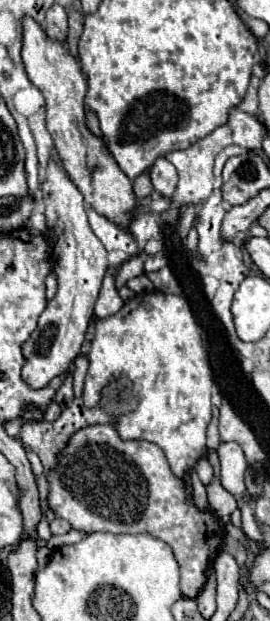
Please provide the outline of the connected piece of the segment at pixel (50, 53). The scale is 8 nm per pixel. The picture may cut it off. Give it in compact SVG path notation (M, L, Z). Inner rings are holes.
M30 17L22 19L24 25L24 45L22 45L22 61L26 65L28 79L42 91L46 97L46 127L56 143L56 151L62 159L64 171L74 181L74 185L82 191L84 201L110 223L128 231L134 221L140 201L132 189L132 181L122 173L122 169L114 163L114 157L106 151L104 137L96 137L86 127L84 117L84 93L86 93L86 77L80 71L80 63L70 55L66 43L58 43L46 37L44 29Z

